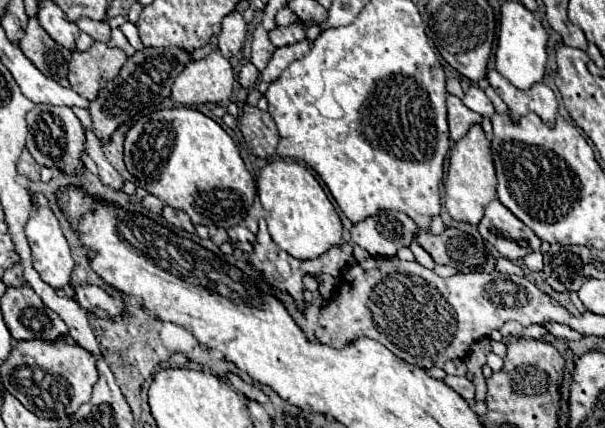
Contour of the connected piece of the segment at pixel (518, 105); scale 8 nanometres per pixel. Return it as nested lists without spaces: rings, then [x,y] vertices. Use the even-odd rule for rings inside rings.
[[[499,71],[487,73],[489,85],[497,91],[497,95],[507,103],[513,119],[519,119],[521,115],[527,115],[529,111],[535,111],[545,123],[553,125],[557,115],[557,97],[545,83],[535,83],[531,89],[523,91],[509,83]]]

